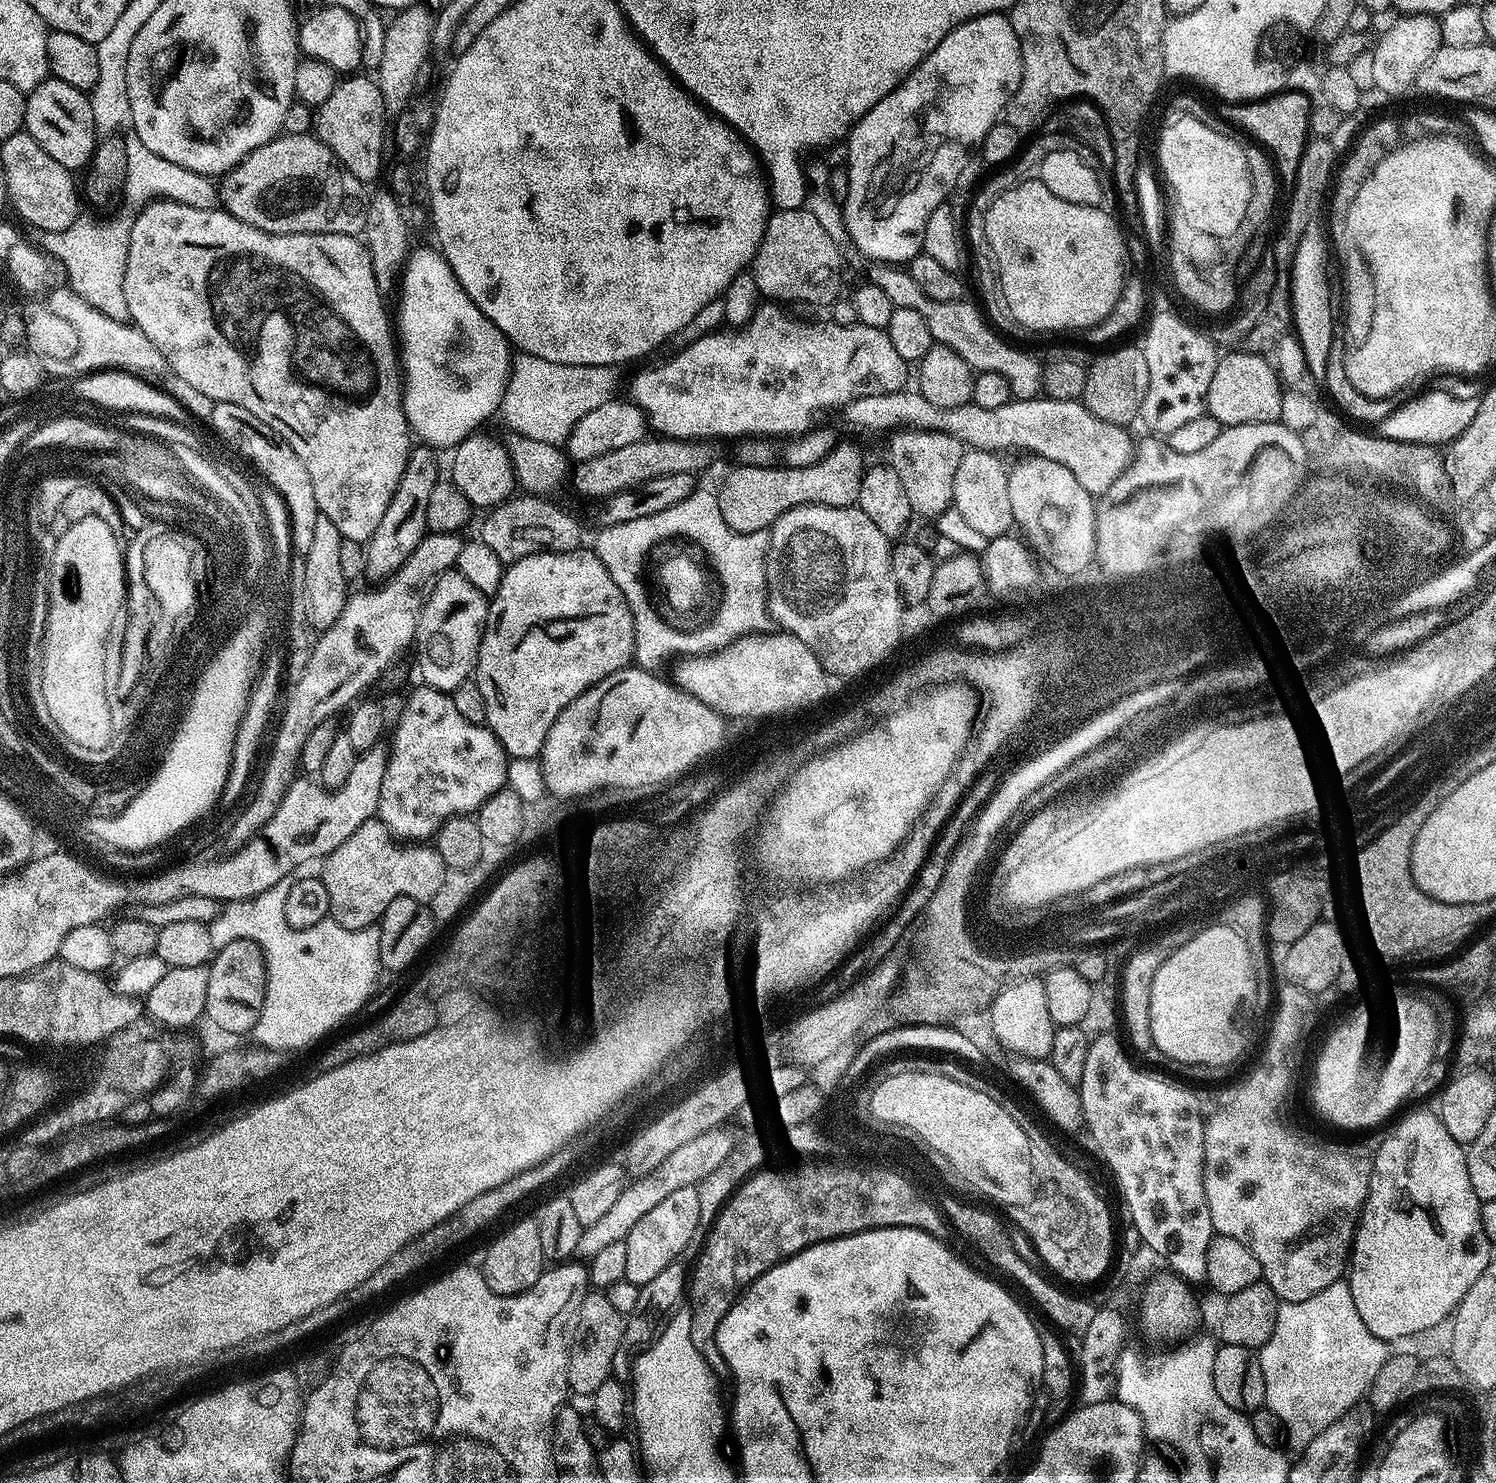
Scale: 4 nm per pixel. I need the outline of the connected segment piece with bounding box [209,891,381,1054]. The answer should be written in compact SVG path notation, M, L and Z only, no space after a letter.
M273 891L264 892L261 895L255 896L250 900L238 900L231 901L225 905L225 908L221 911L220 915L213 920L209 925L211 930L211 944L214 948L223 947L230 941L236 940L248 940L252 944L255 944L258 950L262 953L262 961L264 963L264 991L262 995L262 1002L260 1005L260 1013L258 1014L253 1028L250 1032L251 1038L256 1040L255 1043L262 1048L271 1048L274 1052L281 1054L287 1054L292 1052L295 1048L304 1048L311 1040L316 1040L319 1036L326 1035L330 1030L340 1025L344 1020L354 1015L370 998L374 992L374 982L378 976L378 970L380 971L380 948L381 948L381 930L379 925L368 925L365 928L350 928L344 927L332 917L324 919L322 922L318 922L315 926L307 927L306 930L296 931L293 927L289 926L286 922L284 912L284 895L283 893Z

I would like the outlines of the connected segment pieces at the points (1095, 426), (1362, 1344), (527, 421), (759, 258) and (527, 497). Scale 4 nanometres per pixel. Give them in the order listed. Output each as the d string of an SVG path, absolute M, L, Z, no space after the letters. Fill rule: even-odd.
M901 390L890 394L874 394L866 398L860 398L848 404L842 415L852 424L860 428L869 428L872 432L884 432L897 429L899 426L913 426L926 428L937 432L945 432L954 438L958 438L961 444L969 449L981 448L984 452L1003 453L1003 448L1025 448L1025 453L1050 458L1050 462L1058 462L1078 478L1082 487L1090 493L1104 492L1123 472L1129 471L1134 460L1134 443L1128 437L1129 429L1119 424L1102 422L1080 400L1054 400L1051 398L1033 398L1031 400L1009 400L1006 406L998 406L998 410L982 410L977 404L963 404L957 408L939 408L926 398L918 390Z
M1347 1279L1335 1280L1326 1290L1318 1290L1314 1298L1306 1298L1293 1304L1281 1303L1276 1309L1276 1321L1272 1337L1259 1349L1262 1378L1266 1382L1267 1411L1272 1411L1280 1419L1284 1432L1296 1450L1303 1450L1326 1430L1342 1414L1346 1414L1356 1404L1369 1395L1378 1370L1388 1360L1389 1345L1378 1339L1358 1318L1358 1306L1350 1294Z
M528 352L513 355L512 371L508 374L508 385L500 403L500 412L511 431L522 434L526 438L538 438L538 442L559 445L565 441L578 422L590 414L590 410L598 410L613 395L616 386L615 367L602 366L570 366L562 362L546 362L546 358L531 356Z
M804 206L773 211L750 265L761 297L772 302L797 300L800 304L831 306L841 295L840 248L836 241L837 237L827 233Z
M518 494L487 513L479 539L494 550L503 564L510 565L539 552L574 552L581 547L580 524L568 512L540 494Z

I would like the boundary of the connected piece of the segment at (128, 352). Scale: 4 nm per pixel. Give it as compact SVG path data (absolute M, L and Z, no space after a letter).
M66 288L55 290L52 298L53 301L62 303L60 306L62 313L72 320L72 324L78 329L82 348L80 348L80 360L39 360L37 364L45 375L72 380L103 370L125 371L142 378L156 378L152 376L167 373L165 356L154 347L150 338L146 338L138 330L134 331L131 323L102 314L101 311L90 307L81 296L71 293Z

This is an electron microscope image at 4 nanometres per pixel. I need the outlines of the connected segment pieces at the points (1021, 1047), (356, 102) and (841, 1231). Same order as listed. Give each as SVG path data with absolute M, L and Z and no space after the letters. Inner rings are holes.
M1025 975L1022 980L1013 979L1004 984L993 998L990 1007L993 1022L993 1037L1004 1042L1004 1046L1026 1058L1047 1059L1053 1048L1053 1034L1057 1027L1050 1018L1050 1010L1046 1006L1046 990L1043 979L1039 975Z
M348 74L343 77L314 112L314 135L342 162L354 178L371 182L380 176L384 164L384 95L379 83L368 76Z
M816 1162L813 1168L796 1168L793 1172L786 1172L786 1170L776 1170L776 1178L774 1178L774 1170L757 1170L747 1177L741 1183L740 1187L736 1189L728 1198L728 1203L716 1213L716 1219L712 1221L710 1227L707 1229L708 1241L704 1244L704 1249L700 1252L700 1257L696 1260L696 1269L691 1269L690 1283L686 1288L686 1307L690 1310L690 1342L694 1342L694 1346L708 1359L709 1362L716 1362L720 1360L720 1351L716 1345L716 1331L722 1322L722 1318L726 1318L726 1314L732 1308L733 1304L740 1299L745 1288L762 1275L762 1268L768 1262L774 1262L776 1256L789 1252L790 1255L796 1256L803 1248L808 1248L812 1244L812 1238L816 1238L816 1244L820 1244L824 1240L828 1240L828 1234L839 1234L839 1236L853 1236L856 1232L869 1232L875 1228L917 1228L923 1232L929 1232L934 1237L940 1238L945 1235L945 1230L941 1227L940 1219L934 1209L927 1209L927 1203L920 1200L920 1196L916 1196L916 1192L912 1192L912 1188L908 1188L908 1184L904 1184L904 1180L900 1180L900 1176L884 1176L884 1172L872 1172L866 1176L828 1176L826 1174L826 1162ZM786 1236L790 1238L788 1242L792 1242L792 1236L798 1236L798 1244L780 1244L782 1240L786 1240Z

